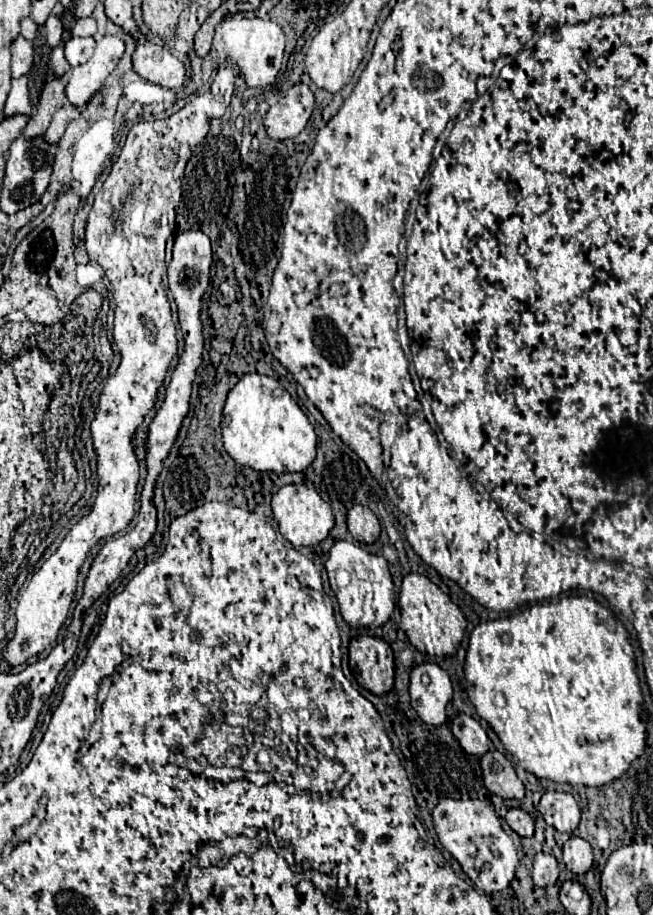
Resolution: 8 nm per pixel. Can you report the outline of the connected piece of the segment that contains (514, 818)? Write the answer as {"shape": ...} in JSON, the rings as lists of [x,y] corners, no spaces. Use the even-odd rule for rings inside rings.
{"shape":[[[513,807],[513,809],[507,811],[505,821],[509,823],[509,827],[517,835],[521,835],[521,837],[531,837],[533,835],[533,819],[531,819],[531,815],[527,811]]]}

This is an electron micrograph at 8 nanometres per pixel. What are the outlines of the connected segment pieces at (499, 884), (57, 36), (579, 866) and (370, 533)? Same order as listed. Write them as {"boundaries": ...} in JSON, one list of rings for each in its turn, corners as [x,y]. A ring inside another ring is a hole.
{"boundaries":[[[[441,799],[433,809],[433,823],[441,845],[459,861],[465,875],[485,893],[509,887],[519,863],[513,839],[503,831],[491,805],[479,799]]],[[[50,15],[43,26],[47,37],[47,43],[51,48],[57,47],[61,42],[61,37],[64,31],[61,20],[53,15]]],[[[569,837],[569,841],[563,845],[563,863],[569,871],[581,875],[587,873],[593,865],[593,849],[591,845],[581,837]]],[[[355,505],[349,509],[347,527],[353,539],[357,539],[359,543],[373,543],[379,539],[379,533],[381,533],[379,519],[373,515],[369,507],[363,507],[363,505]]]]}

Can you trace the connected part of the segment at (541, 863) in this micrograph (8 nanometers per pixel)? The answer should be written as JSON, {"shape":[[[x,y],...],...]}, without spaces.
{"shape":[[[537,853],[535,861],[533,861],[533,869],[531,869],[533,881],[539,887],[549,887],[557,881],[559,877],[559,865],[557,859],[549,853]]]}

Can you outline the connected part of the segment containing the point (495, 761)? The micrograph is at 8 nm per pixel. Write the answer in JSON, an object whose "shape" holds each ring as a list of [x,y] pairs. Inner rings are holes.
{"shape":[[[497,749],[487,751],[481,757],[481,771],[483,783],[491,793],[503,799],[523,799],[525,787],[515,775],[511,761],[503,753],[499,753]]]}

